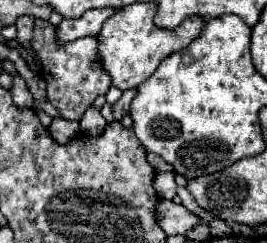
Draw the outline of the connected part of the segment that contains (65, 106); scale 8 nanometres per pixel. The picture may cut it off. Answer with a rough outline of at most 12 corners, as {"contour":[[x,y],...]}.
{"contour":[[34,22],[32,48],[48,100],[66,120],[110,88],[96,38],[54,44]]}

